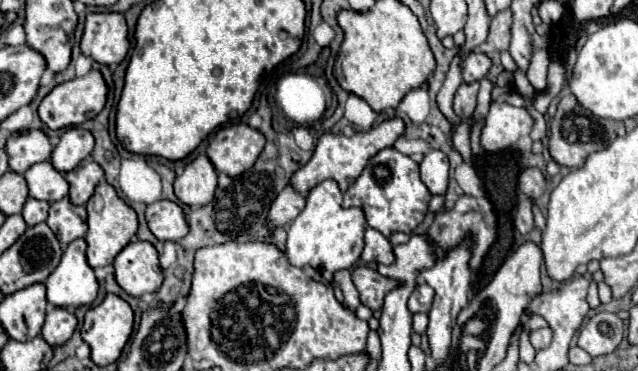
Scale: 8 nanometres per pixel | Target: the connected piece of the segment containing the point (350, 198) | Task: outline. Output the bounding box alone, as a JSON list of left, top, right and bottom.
[344,148,432,238]

